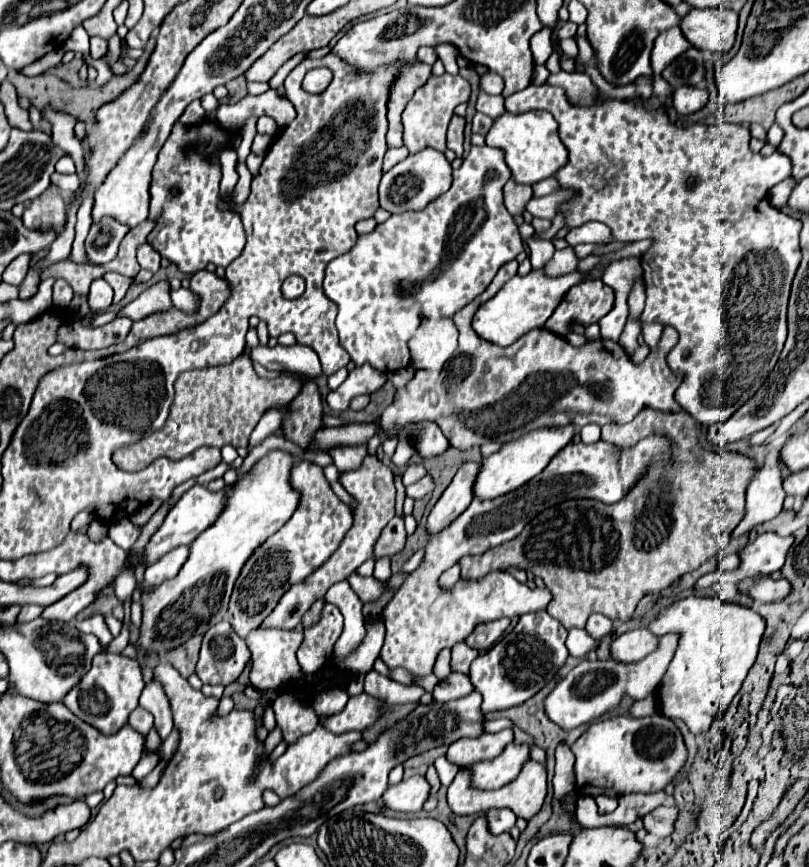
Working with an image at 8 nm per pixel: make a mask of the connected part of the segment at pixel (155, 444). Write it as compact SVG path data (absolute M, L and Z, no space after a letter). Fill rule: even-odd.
M246 352L232 364L222 368L184 372L174 384L174 402L170 406L166 426L162 430L156 430L154 434L140 438L130 446L118 448L114 452L114 464L120 470L138 472L140 468L144 468L144 456L148 458L146 462L152 462L162 456L170 460L182 460L202 446L222 448L230 444L234 448L246 448L250 434L262 414L272 408L288 406L298 396L304 382L306 380L290 374L280 374L276 380L260 378L254 372Z

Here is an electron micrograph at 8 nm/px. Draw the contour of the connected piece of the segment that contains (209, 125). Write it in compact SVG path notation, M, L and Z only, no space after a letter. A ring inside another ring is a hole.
M176 122L170 138L158 154L158 162L152 170L150 186L150 218L156 220L156 228L148 236L148 244L184 274L196 274L208 264L228 266L244 250L246 234L240 216L234 212L220 212L218 184L222 178L218 152L226 146L226 130L216 122L200 122L198 126L186 128ZM196 142L198 146L188 154L182 150L186 144ZM170 188L178 188L178 196L170 194Z

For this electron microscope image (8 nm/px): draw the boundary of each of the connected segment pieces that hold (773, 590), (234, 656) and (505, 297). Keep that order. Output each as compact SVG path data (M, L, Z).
M758 580L750 586L738 586L736 588L742 594L748 594L756 602L776 602L782 600L790 592L790 584L786 580Z
M222 620L206 630L202 638L196 674L204 684L228 686L240 676L248 660L250 650L246 642L230 628L228 620Z
M542 270L530 272L526 276L514 276L500 288L500 292L492 300L488 300L486 304L482 304L478 308L478 312L474 314L474 320L472 320L474 332L478 334L478 338L482 338L486 342L494 342L498 346L510 346L528 330L542 328L546 324L546 320L550 318L550 314L560 304L560 298L564 298L564 294L580 280L582 278L578 272L566 274L560 278L548 278L548 276L544 276Z

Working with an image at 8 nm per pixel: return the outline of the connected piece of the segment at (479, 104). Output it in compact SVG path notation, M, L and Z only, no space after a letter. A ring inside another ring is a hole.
M480 92L478 100L476 100L476 110L486 114L486 116L490 116L492 120L496 120L504 112L504 98L500 94L498 96L490 96L490 94Z

